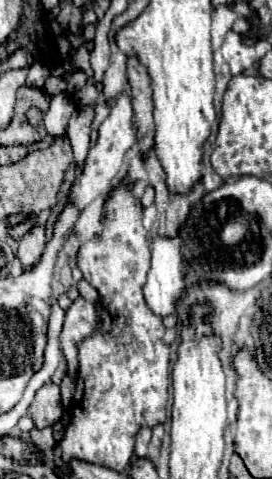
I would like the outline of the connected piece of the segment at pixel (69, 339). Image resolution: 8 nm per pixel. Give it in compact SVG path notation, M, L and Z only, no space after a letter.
M77 298L69 310L65 312L63 332L61 332L61 348L69 364L69 376L73 376L79 370L79 342L89 338L97 328L97 310L91 302L85 298Z

